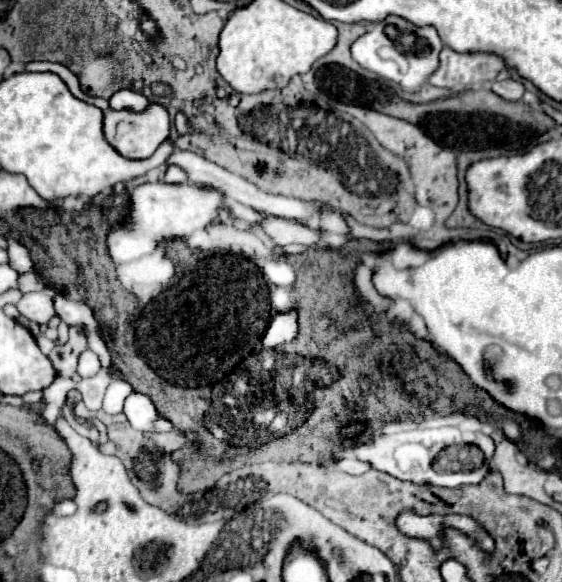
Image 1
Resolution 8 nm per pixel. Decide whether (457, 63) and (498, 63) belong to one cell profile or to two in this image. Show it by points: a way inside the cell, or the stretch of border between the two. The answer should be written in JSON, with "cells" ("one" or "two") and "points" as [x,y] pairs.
{"cells":"one","points":[[478,59]]}

